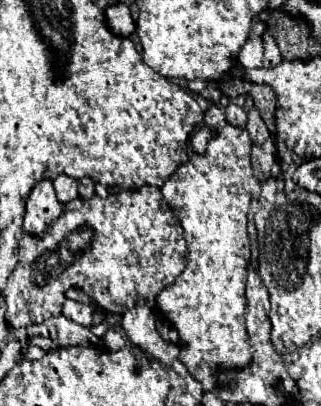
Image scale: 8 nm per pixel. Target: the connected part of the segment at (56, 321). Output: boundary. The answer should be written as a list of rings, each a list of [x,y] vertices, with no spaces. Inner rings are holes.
[[[59,314],[59,316],[51,316],[43,322],[49,330],[49,338],[55,346],[75,346],[75,344],[91,344],[95,338],[89,332],[89,328],[75,324],[73,320],[69,320],[67,316]]]

